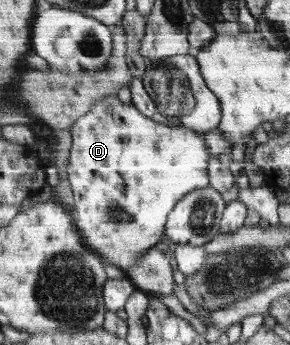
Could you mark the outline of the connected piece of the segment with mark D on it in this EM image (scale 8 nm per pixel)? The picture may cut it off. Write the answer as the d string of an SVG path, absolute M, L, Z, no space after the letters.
M116 95L97 100L84 117L71 127L73 148L67 176L73 191L74 211L82 240L107 262L124 273L151 248L161 246L160 237L166 234L166 224L175 205L191 191L212 186L209 173L209 154L205 140L193 128L169 127L141 114L133 104L125 105Z

